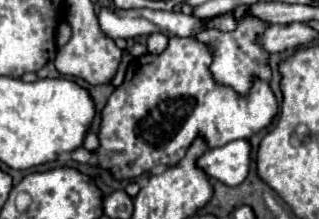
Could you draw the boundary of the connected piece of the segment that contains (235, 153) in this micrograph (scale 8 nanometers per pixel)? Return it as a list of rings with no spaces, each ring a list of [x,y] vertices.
[[[234,140],[226,146],[208,150],[198,160],[198,166],[214,180],[228,186],[238,186],[250,172],[250,152],[252,146],[248,140]]]

